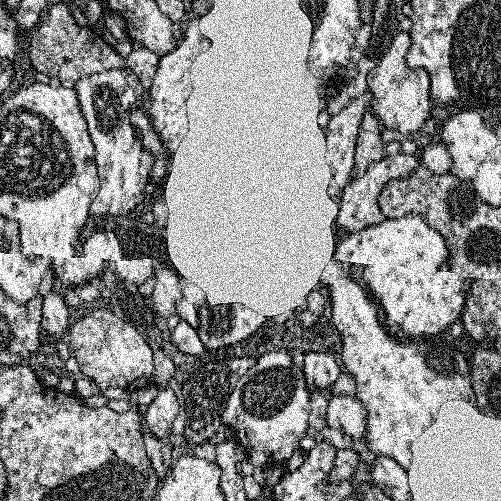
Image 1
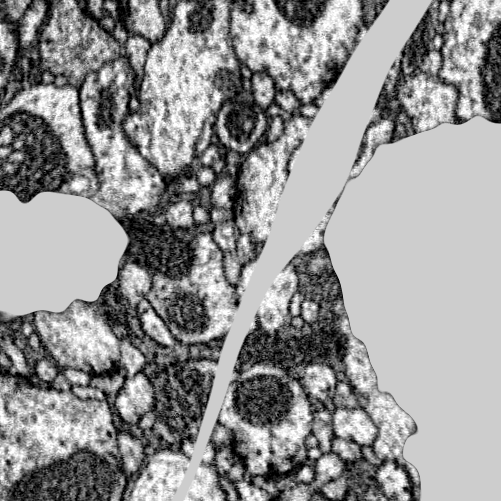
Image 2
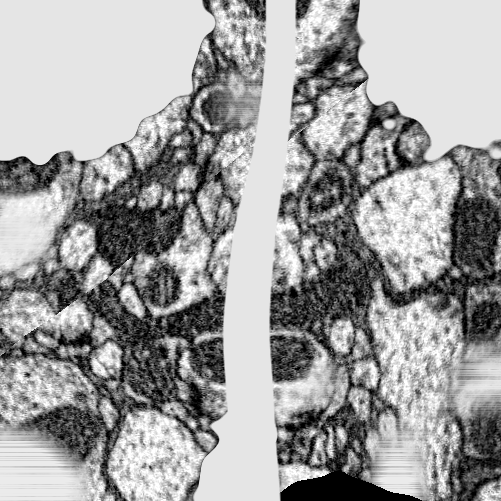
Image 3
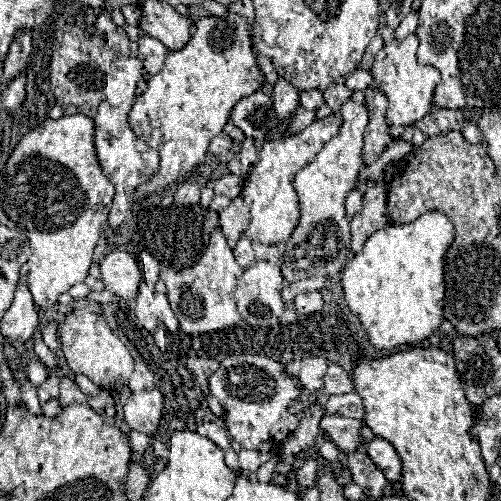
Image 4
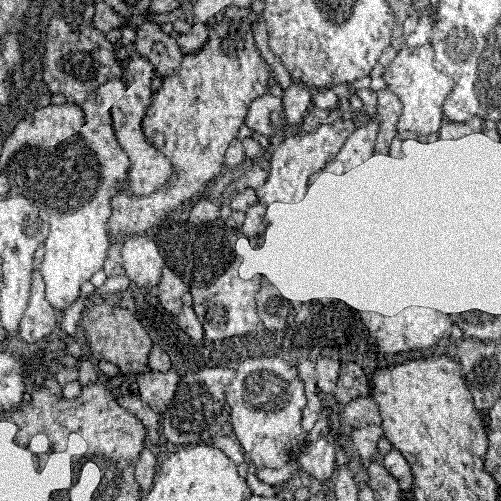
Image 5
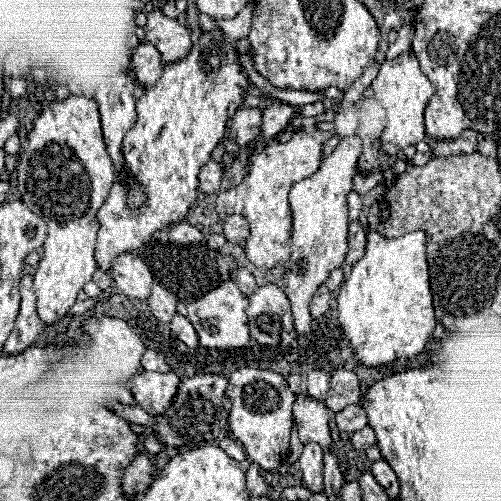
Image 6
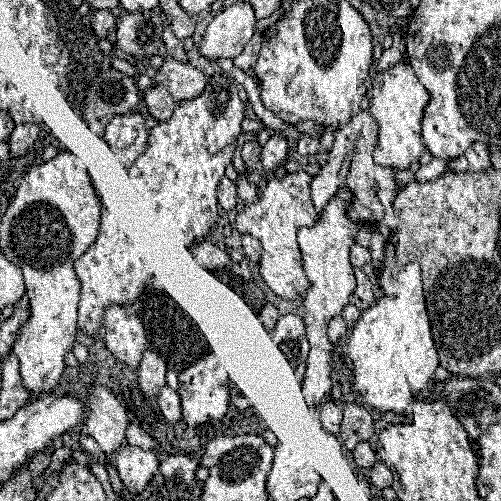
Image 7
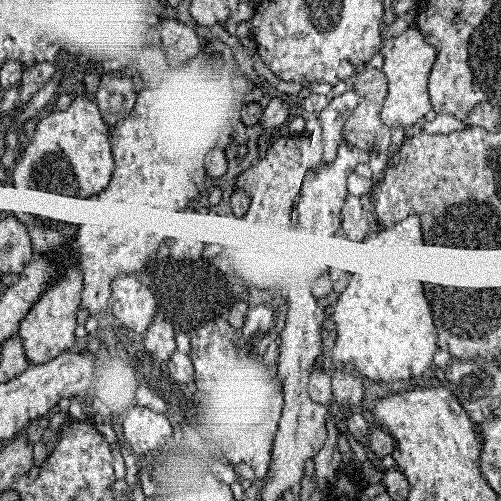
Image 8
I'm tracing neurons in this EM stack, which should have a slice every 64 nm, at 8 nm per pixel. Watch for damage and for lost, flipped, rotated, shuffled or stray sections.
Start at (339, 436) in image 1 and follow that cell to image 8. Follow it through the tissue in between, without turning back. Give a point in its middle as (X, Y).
(383, 444)

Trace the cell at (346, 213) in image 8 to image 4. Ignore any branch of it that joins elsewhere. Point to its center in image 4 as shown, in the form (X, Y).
(373, 217)

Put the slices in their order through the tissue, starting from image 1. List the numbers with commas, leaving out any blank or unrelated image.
1, 2, 3, 4, 5, 6, 7, 8

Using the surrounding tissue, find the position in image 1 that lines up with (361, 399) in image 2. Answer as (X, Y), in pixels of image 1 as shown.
(361, 391)

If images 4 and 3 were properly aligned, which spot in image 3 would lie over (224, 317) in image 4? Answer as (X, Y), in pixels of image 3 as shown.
(196, 294)

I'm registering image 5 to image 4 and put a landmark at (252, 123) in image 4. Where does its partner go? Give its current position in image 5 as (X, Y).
(267, 127)

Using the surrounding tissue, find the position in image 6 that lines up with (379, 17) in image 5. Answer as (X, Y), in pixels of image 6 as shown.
(365, 29)

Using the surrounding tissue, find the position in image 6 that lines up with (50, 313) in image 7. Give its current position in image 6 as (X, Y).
(68, 258)

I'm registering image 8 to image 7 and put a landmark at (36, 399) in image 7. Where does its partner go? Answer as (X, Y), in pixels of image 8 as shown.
(40, 366)

